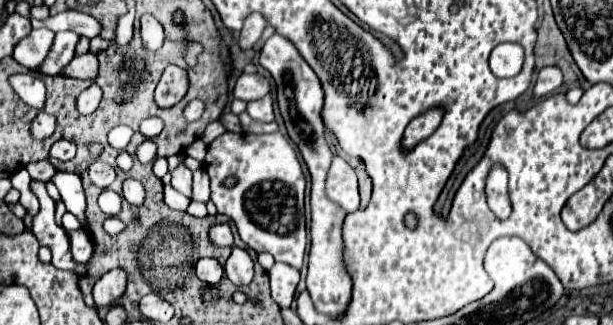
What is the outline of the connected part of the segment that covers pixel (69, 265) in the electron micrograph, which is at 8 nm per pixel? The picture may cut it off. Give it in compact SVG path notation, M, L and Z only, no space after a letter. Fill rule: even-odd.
M32 180L32 190L40 200L40 212L32 218L30 232L36 236L36 240L42 246L48 246L52 250L52 264L60 270L70 270L76 276L88 274L86 262L76 262L70 252L70 238L66 230L56 224L54 220L54 200L48 196L44 182Z

